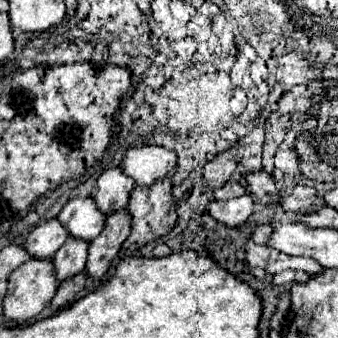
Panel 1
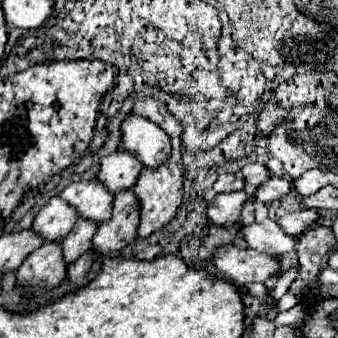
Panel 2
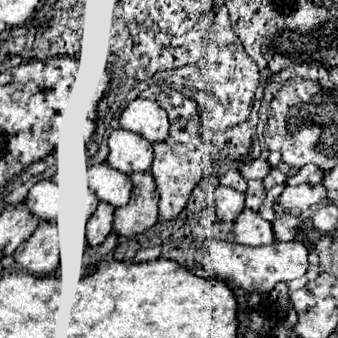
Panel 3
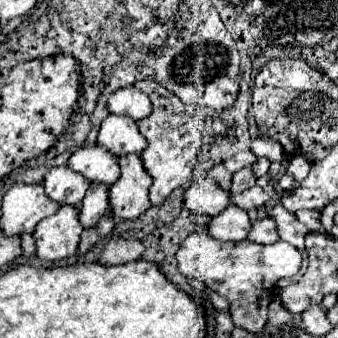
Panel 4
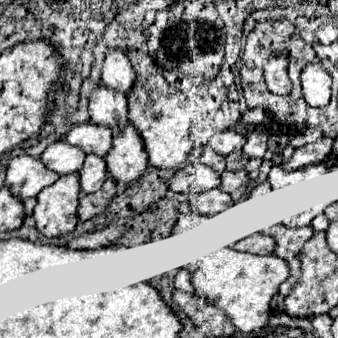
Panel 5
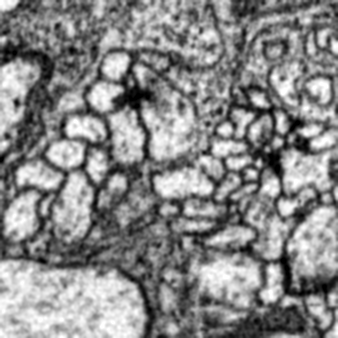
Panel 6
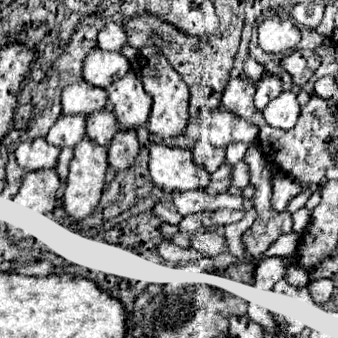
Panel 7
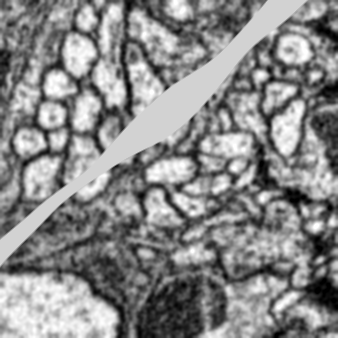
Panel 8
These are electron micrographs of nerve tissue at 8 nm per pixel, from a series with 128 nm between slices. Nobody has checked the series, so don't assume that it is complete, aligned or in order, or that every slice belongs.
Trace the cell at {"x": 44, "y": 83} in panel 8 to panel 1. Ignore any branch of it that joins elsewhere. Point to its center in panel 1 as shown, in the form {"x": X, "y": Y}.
{"x": 80, "y": 215}

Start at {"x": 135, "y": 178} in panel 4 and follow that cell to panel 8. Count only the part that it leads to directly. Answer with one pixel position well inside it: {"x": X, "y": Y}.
{"x": 108, "y": 77}

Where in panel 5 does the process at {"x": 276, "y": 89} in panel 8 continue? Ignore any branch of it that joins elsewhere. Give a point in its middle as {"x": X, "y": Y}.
{"x": 257, "y": 141}

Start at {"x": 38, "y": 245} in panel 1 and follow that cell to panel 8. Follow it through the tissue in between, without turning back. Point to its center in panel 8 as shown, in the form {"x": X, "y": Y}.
{"x": 50, "y": 115}

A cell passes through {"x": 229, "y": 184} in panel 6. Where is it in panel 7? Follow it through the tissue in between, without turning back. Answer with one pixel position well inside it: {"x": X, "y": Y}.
{"x": 220, "y": 183}

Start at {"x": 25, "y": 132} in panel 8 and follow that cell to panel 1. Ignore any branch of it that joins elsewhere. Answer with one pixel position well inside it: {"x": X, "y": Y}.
{"x": 12, "y": 257}

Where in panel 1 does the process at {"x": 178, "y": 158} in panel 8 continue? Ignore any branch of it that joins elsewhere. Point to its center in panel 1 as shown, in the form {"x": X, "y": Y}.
{"x": 237, "y": 212}

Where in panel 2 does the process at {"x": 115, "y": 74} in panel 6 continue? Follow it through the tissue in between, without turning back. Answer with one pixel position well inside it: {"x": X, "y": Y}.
{"x": 139, "y": 135}

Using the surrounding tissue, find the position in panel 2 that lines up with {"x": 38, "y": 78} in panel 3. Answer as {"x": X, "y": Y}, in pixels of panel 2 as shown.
{"x": 47, "y": 79}

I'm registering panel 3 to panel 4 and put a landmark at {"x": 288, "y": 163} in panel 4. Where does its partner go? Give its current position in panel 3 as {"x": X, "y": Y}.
{"x": 295, "y": 164}

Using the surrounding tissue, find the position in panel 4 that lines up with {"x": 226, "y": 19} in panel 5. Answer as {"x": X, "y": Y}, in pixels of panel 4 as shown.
{"x": 233, "y": 36}

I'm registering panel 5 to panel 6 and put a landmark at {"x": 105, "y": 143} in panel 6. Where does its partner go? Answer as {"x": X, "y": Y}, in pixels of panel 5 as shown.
{"x": 103, "y": 137}

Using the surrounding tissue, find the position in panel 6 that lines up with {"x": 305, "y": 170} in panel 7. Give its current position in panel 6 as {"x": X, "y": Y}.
{"x": 300, "y": 184}

